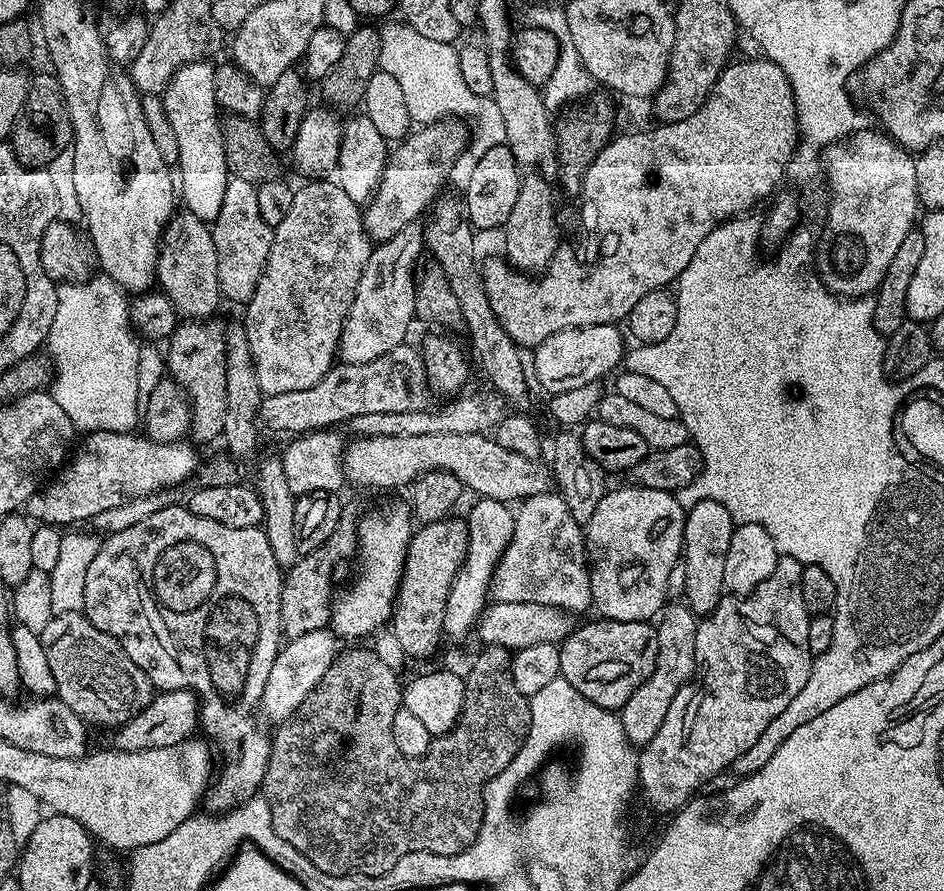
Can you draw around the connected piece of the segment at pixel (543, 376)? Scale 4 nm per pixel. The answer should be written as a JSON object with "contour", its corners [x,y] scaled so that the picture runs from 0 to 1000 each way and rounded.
{"contour":[[[650,364],[617,366],[604,370],[591,370],[591,375],[583,375],[578,384],[574,384],[566,392],[567,414],[575,439],[588,442],[600,438],[612,438],[621,430],[639,428],[639,422],[647,423],[662,403],[661,382],[663,383],[662,374]]]}

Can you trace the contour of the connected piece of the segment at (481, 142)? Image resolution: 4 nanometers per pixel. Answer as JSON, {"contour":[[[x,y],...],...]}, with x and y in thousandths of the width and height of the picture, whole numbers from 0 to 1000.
{"contour":[[[429,25],[411,27],[401,33],[403,70],[401,80],[413,83],[422,97],[426,97],[426,105],[430,105],[430,123],[434,128],[438,140],[460,139],[464,135],[482,132],[488,137],[500,135],[498,156],[495,169],[501,176],[515,173],[523,164],[536,162],[536,140],[522,114],[520,107],[503,108],[496,90],[492,86],[492,76],[487,73],[487,63],[483,54],[472,47],[460,47],[449,43],[443,35]]]}

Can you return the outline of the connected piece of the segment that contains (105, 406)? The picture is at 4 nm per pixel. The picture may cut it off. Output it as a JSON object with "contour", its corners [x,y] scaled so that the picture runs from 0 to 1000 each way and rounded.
{"contour":[[[99,308],[88,316],[68,316],[61,322],[61,352],[57,352],[57,366],[53,366],[53,375],[49,387],[49,395],[55,398],[53,403],[54,412],[57,414],[57,421],[53,426],[53,439],[55,446],[70,460],[70,469],[74,469],[77,481],[86,486],[95,485],[140,485],[141,481],[149,475],[150,468],[146,465],[146,397],[149,387],[146,385],[146,378],[141,369],[138,358],[138,337],[131,324],[126,323],[114,310],[109,308]]]}

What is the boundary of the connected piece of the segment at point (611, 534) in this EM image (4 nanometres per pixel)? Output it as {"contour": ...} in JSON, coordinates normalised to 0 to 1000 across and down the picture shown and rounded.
{"contour":[[[664,545],[641,551],[638,563],[629,571],[618,594],[622,612],[622,630],[625,634],[625,658],[630,686],[641,696],[655,698],[690,697],[704,681],[709,672],[706,653],[710,653],[710,640],[721,632],[725,617],[725,581],[727,570],[716,562],[711,552]]]}

